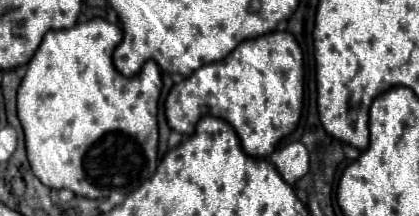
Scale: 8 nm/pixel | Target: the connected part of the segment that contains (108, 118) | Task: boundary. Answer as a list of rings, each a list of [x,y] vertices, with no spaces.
[[[97,17],[87,23],[77,23],[71,29],[49,31],[31,57],[17,91],[17,117],[25,133],[27,159],[43,185],[51,189],[71,189],[75,195],[99,199],[109,197],[113,191],[127,195],[155,173],[161,73],[155,61],[147,61],[137,77],[119,75],[117,79],[111,55],[121,39],[123,31],[117,25]]]

